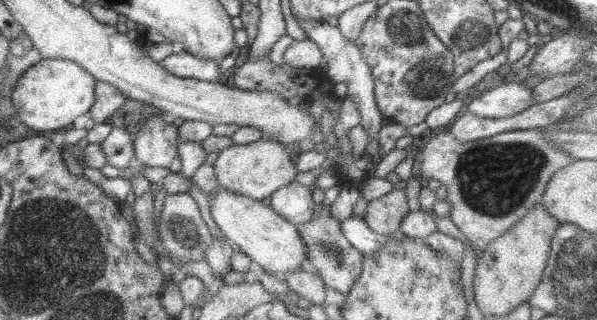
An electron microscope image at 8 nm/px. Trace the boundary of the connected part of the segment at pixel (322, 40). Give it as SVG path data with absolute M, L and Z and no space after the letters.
M297 20L297 22L300 28L306 32L306 36L320 48L323 60L327 64L325 74L327 75L327 79L330 80L330 84L336 84L336 82L346 83L348 87L346 96L349 96L350 99L356 103L361 116L359 124L362 125L362 127L366 129L366 133L370 135L370 144L366 146L364 155L362 155L369 163L367 178L376 177L376 166L383 158L380 153L381 146L378 140L378 134L383 127L382 119L385 117L376 106L374 78L372 78L372 70L370 70L369 64L366 64L366 60L364 60L364 57L355 43L346 40L346 37L342 35L342 32L340 32L336 26L330 26L327 22L317 22L316 20L305 20L305 22Z

